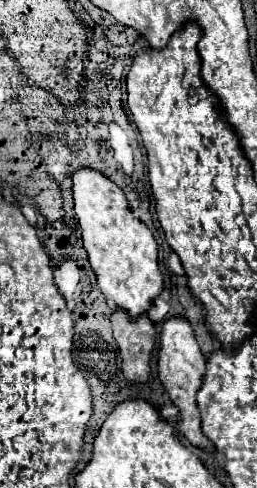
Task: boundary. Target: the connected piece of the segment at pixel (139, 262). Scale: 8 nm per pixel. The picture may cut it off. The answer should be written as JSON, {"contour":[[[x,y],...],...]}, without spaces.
{"contour":[[[78,169],[72,177],[74,181],[74,211],[78,217],[78,223],[82,227],[82,241],[84,249],[88,251],[90,265],[96,273],[98,287],[106,299],[112,299],[116,307],[124,309],[130,319],[138,319],[140,315],[148,313],[154,299],[164,289],[164,277],[158,267],[158,245],[152,235],[152,231],[132,215],[128,201],[120,187],[116,187],[108,177],[104,177],[98,171],[92,169]]]}

